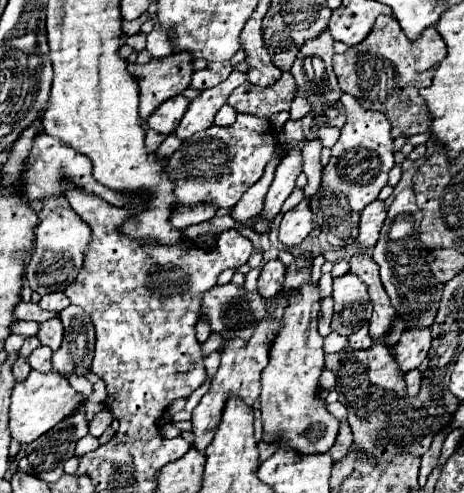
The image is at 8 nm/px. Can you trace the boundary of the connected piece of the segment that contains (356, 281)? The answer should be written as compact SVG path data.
M345 273L333 281L335 313L331 329L339 335L353 335L371 321L373 303L367 293L367 285L353 273Z

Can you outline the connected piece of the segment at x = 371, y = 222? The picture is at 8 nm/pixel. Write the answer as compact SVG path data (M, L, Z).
M381 199L371 201L371 203L361 211L359 237L357 237L359 249L371 249L371 247L375 247L385 217L387 217L387 209L385 209L385 201L381 201Z

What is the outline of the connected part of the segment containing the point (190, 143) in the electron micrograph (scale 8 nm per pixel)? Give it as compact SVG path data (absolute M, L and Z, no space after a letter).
M239 113L237 121L231 127L209 127L193 137L185 139L179 151L173 153L165 171L171 179L175 179L179 207L201 205L203 201L213 201L213 205L233 207L241 199L241 195L255 185L265 165L273 159L275 153L275 135L267 119L259 119L253 115Z

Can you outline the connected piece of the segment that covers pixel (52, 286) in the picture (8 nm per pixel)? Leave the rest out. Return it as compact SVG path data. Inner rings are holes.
M55 207L45 219L39 221L35 229L35 253L31 257L31 263L27 265L27 281L35 293L57 293L75 281L83 265L83 253L89 245L89 233L91 229L71 211L71 207Z

